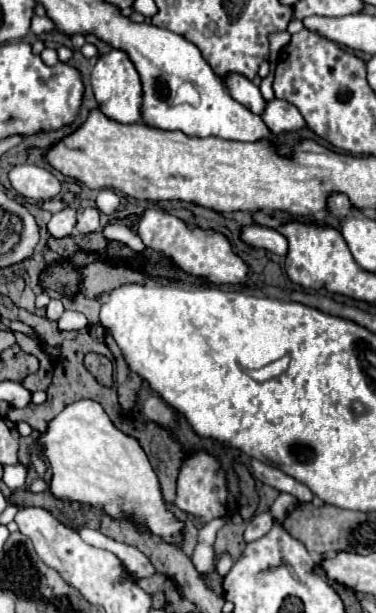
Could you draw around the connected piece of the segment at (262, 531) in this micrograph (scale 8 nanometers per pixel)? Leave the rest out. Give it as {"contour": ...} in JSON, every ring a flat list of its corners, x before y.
{"contour":[[270,513,256,515,256,517,250,519,250,523,248,523,246,531,244,531,244,541,252,543,252,541,264,537,270,529,272,529,272,515]]}

